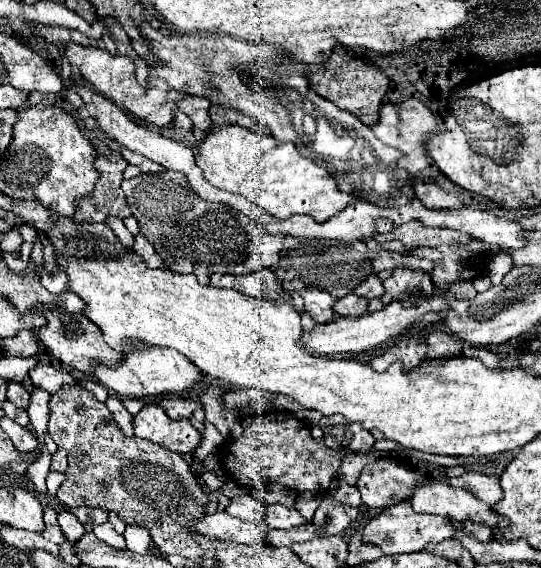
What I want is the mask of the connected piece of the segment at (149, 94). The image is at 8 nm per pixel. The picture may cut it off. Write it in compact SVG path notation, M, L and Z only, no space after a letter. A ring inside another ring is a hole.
M67 43L63 49L63 55L71 65L77 65L83 79L91 83L91 87L107 97L111 103L115 103L121 111L131 113L137 119L143 119L147 123L155 123L159 127L169 125L173 121L173 111L177 107L177 93L171 91L171 87L163 79L151 79L151 87L143 89L135 79L135 67L129 57L125 55L111 55L101 49L83 47L77 43Z

